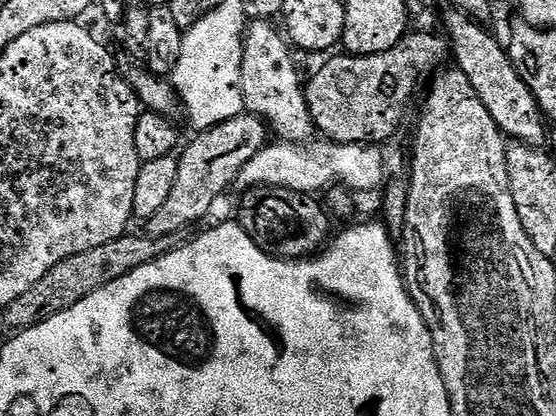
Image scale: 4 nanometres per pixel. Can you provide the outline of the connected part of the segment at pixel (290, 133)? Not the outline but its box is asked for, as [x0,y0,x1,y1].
[240,21,314,143]

